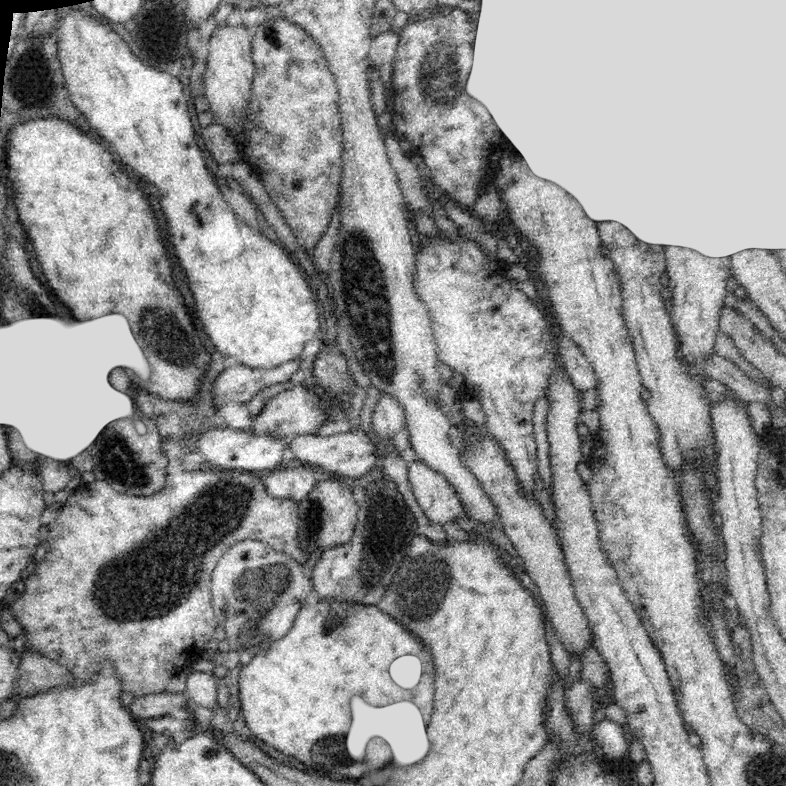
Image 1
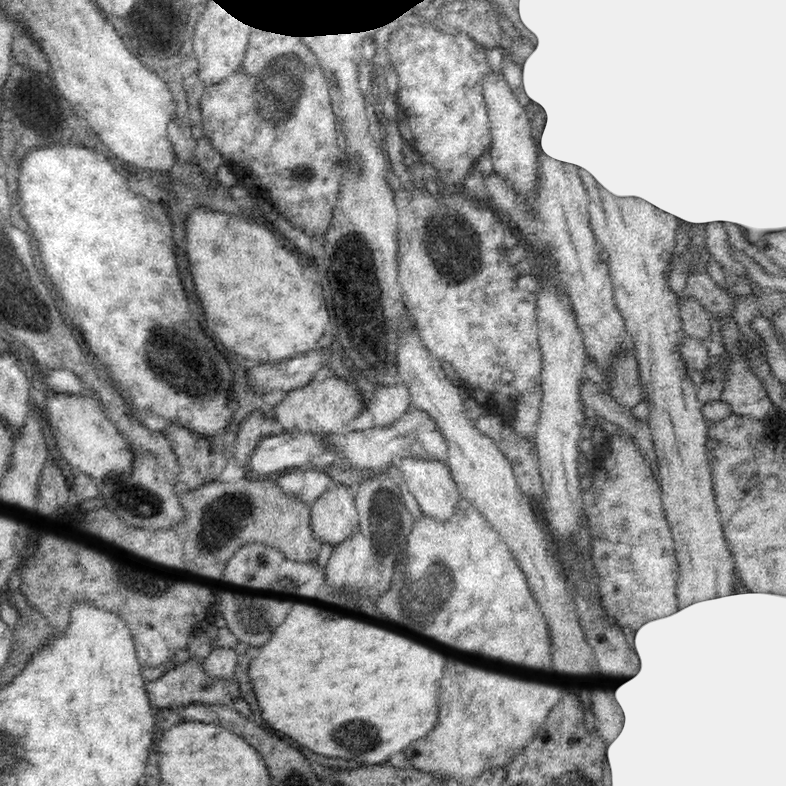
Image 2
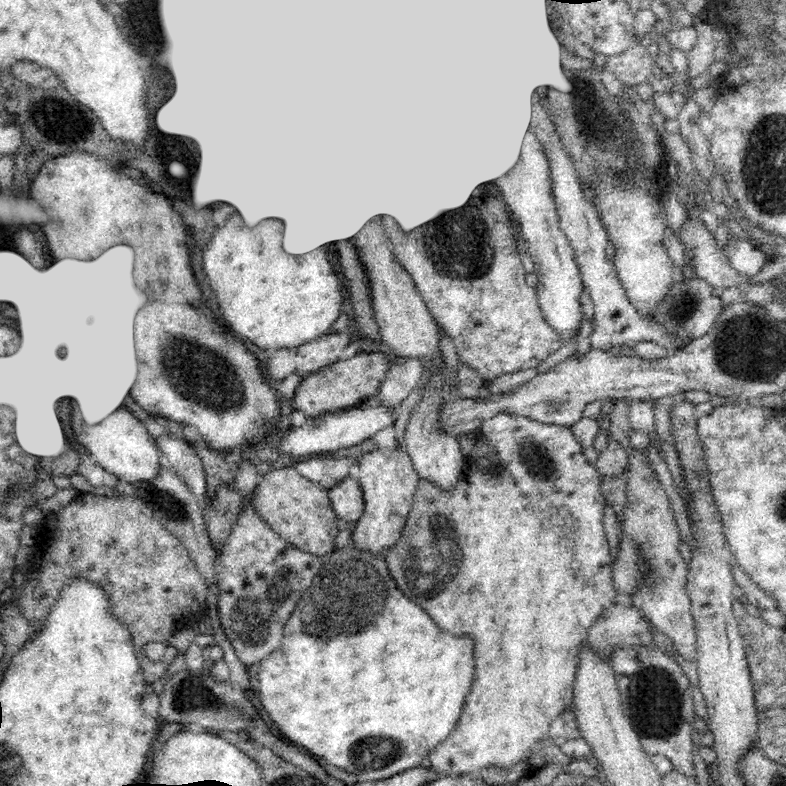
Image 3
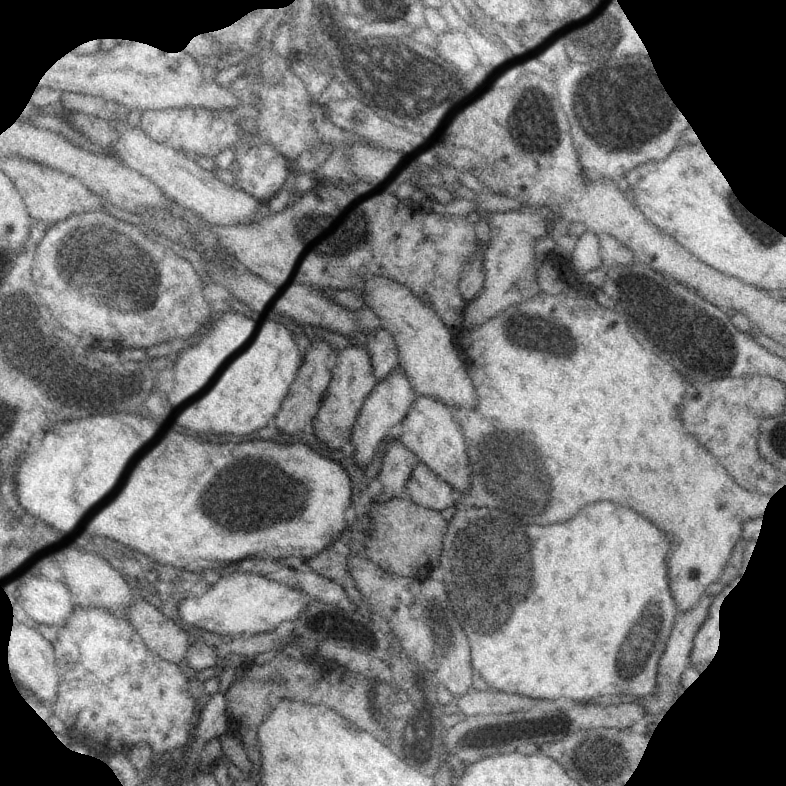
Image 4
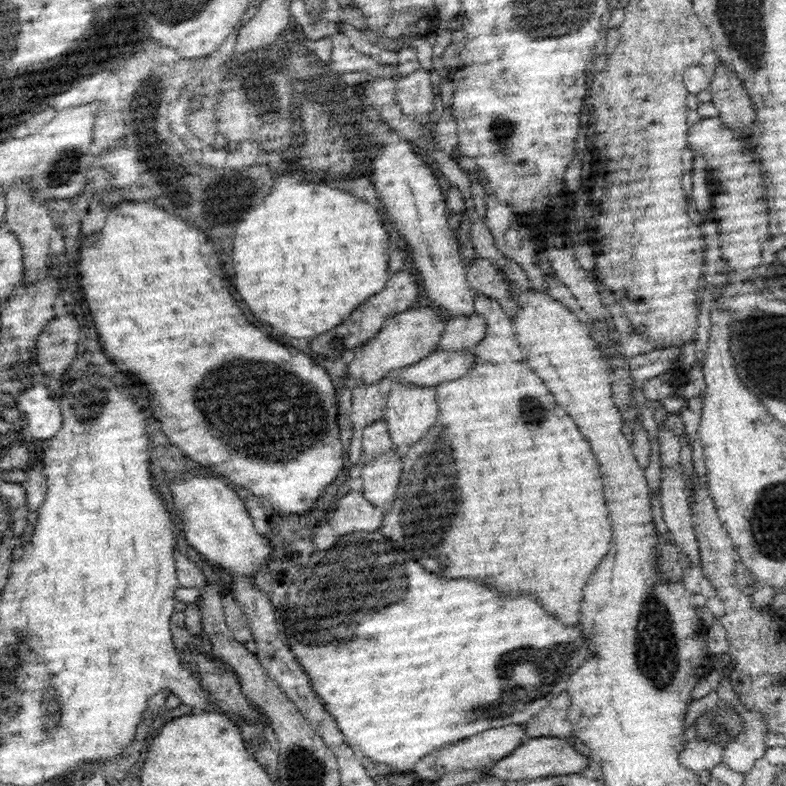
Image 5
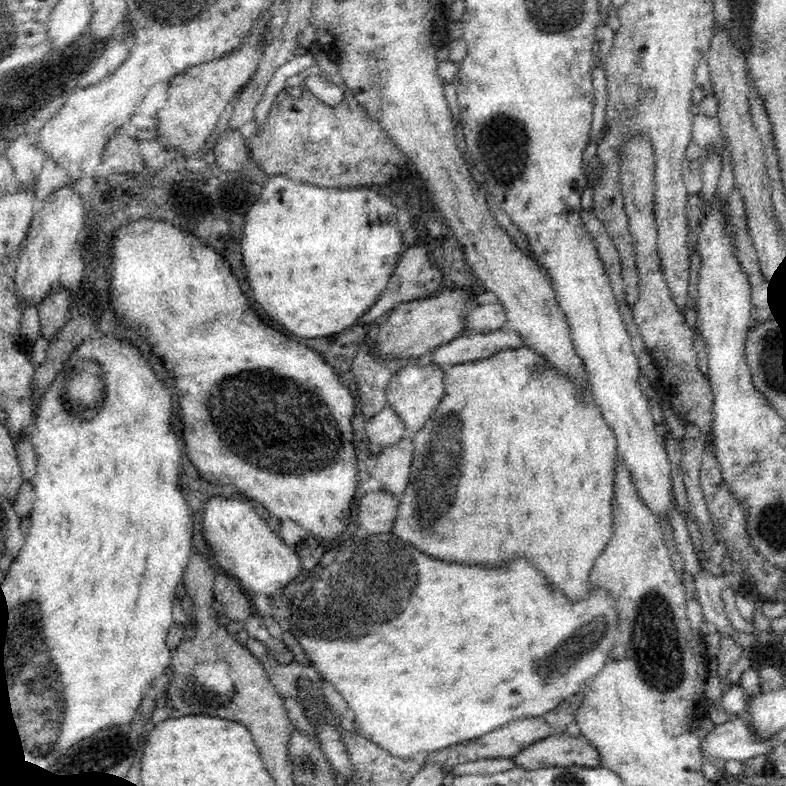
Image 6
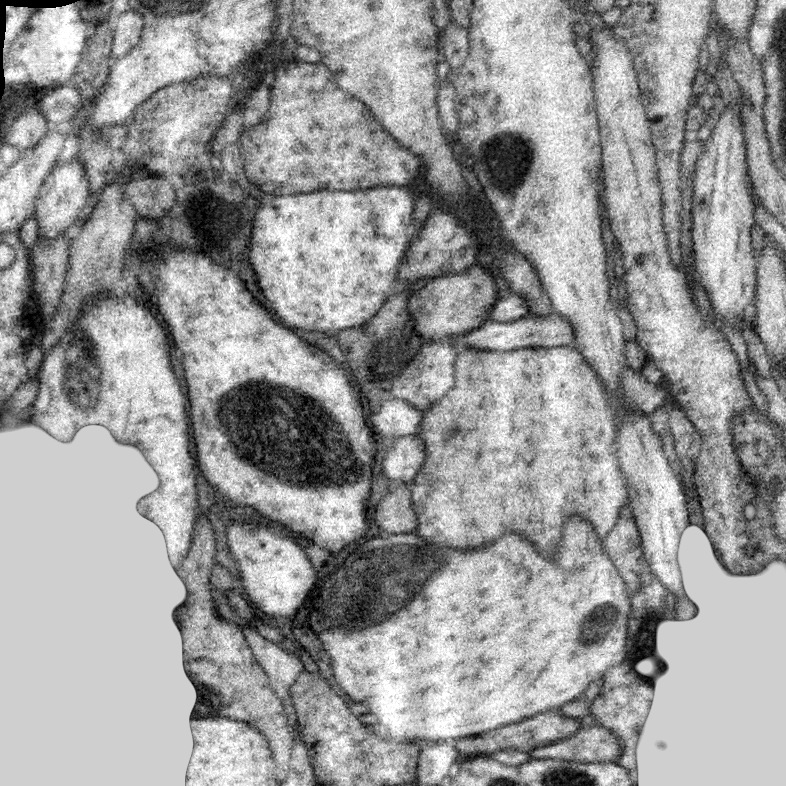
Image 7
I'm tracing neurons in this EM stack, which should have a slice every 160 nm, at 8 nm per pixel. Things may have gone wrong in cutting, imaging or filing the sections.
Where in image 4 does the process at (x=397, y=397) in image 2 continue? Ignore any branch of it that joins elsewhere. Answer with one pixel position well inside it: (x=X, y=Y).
(x=383, y=352)

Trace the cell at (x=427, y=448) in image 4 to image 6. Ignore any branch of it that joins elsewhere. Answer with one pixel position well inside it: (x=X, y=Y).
(x=416, y=390)

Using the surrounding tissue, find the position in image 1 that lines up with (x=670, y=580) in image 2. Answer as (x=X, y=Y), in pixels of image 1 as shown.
(x=674, y=564)

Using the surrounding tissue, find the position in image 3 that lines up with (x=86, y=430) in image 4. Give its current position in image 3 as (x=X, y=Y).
(x=142, y=197)

